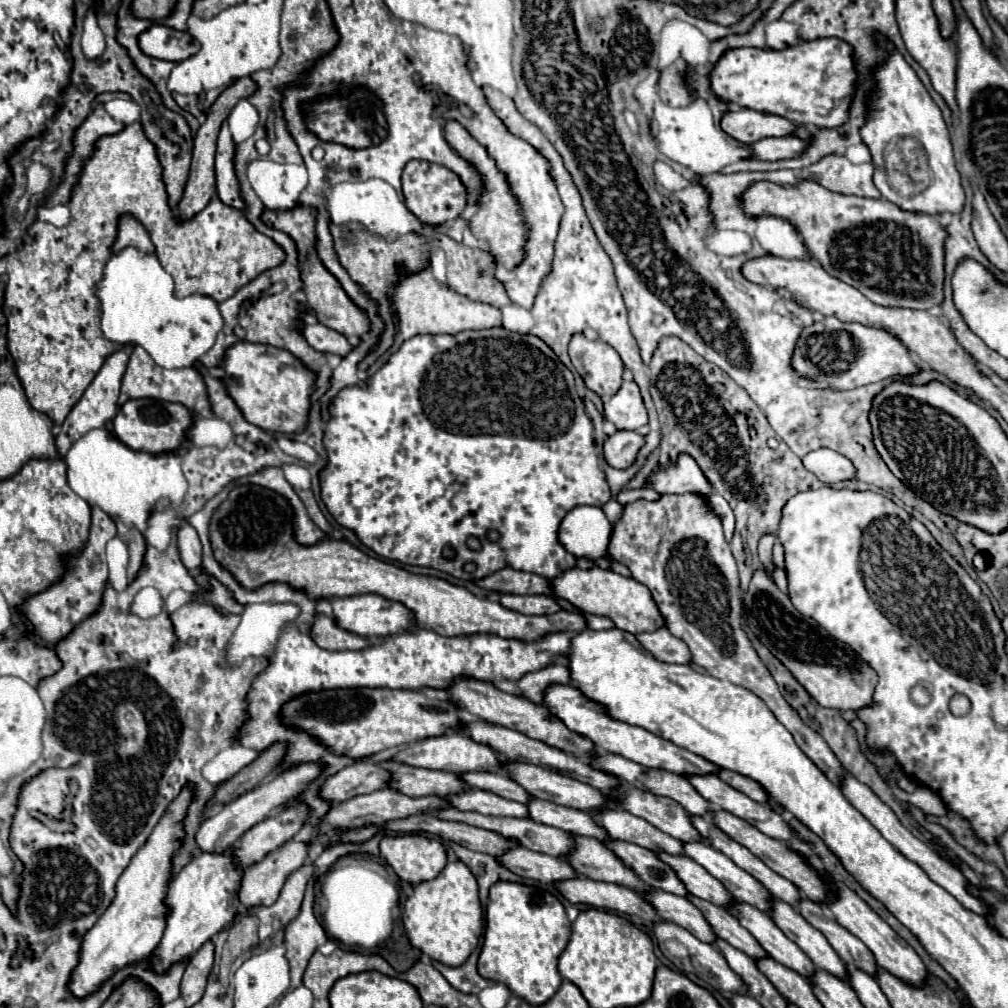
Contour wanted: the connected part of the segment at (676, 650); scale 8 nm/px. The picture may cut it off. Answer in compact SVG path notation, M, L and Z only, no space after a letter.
M659 628L657 632L637 634L637 640L647 652L651 652L661 662L677 662L677 664L691 662L689 648L683 644L683 640L671 636L667 628Z

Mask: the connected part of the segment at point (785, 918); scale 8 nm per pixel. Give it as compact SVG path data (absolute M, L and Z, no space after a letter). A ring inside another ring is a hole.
M773 900L771 918L783 930L783 934L813 960L817 968L823 968L825 972L839 976L839 980L847 980L849 970L845 962L831 948L827 938L817 928L813 928L801 914L797 914L793 906L789 906L783 900Z

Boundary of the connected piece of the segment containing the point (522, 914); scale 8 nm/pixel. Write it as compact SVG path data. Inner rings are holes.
M503 882L491 886L485 940L479 954L479 974L505 984L533 1006L545 1004L561 986L557 960L571 936L571 922L561 900L539 886Z

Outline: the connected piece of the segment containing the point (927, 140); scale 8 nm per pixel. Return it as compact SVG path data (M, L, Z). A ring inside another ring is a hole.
M883 40L881 46L889 52L889 58L875 70L877 86L875 86L873 96L869 100L867 124L861 128L861 138L867 144L867 148L871 150L873 164L875 164L875 176L873 176L875 186L889 202L897 204L903 210L919 212L919 214L933 214L933 216L943 214L943 212L959 214L959 212L963 212L963 206L965 206L965 190L961 184L961 174L955 168L953 144L951 144L943 114L941 114L939 106L933 102L933 98L929 96L929 92L925 90L925 86L921 84L921 80L917 78L915 70L891 46L891 42ZM893 138L917 138L929 156L929 166L935 168L935 178L933 178L931 186L913 198L899 196L887 184L885 166L883 166L883 150Z

